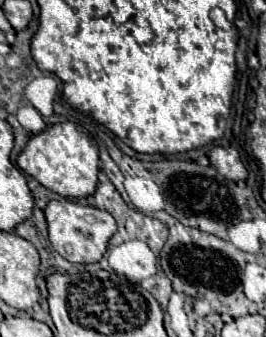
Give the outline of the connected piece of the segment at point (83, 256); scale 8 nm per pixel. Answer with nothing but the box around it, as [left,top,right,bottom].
[45,198,117,264]

